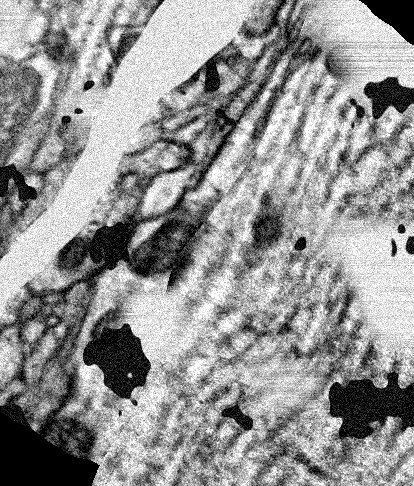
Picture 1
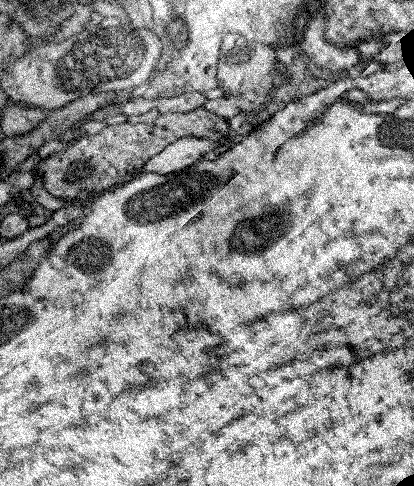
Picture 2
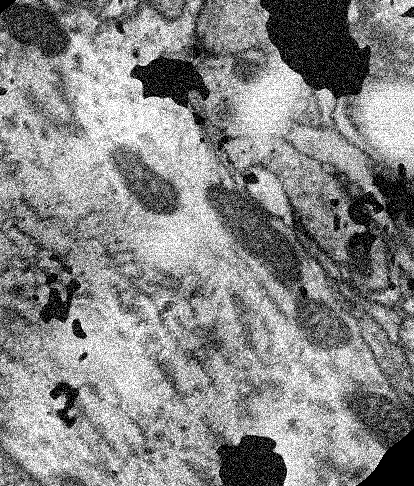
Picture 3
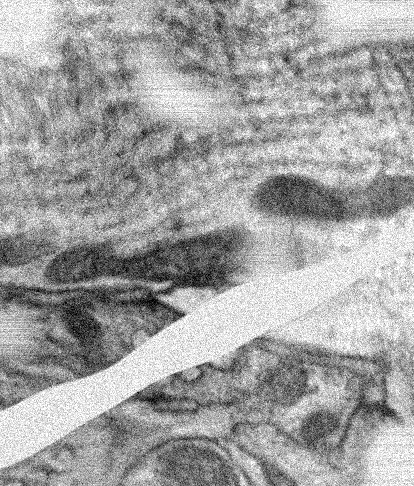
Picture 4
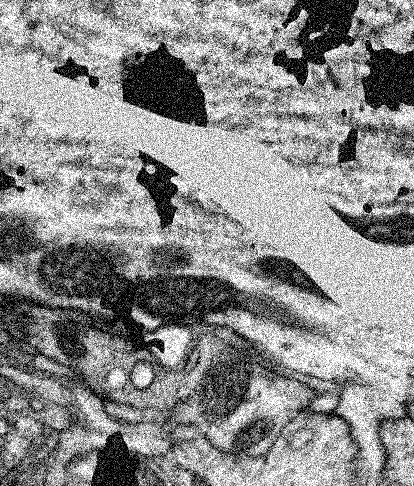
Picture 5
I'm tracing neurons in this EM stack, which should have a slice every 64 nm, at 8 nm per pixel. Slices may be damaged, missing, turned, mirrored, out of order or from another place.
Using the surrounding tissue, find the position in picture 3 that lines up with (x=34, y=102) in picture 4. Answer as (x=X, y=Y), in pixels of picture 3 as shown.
(x=207, y=468)

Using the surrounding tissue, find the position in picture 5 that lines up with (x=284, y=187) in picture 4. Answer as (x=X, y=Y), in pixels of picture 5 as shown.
(x=270, y=264)

